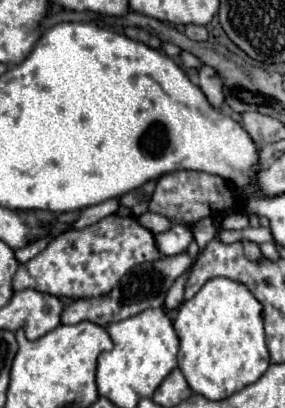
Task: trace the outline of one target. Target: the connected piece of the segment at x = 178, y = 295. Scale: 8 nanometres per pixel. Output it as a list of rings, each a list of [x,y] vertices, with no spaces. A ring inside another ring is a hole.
[[[188,272],[184,276],[180,276],[180,280],[176,280],[176,284],[170,288],[168,296],[166,296],[166,308],[176,308],[182,300],[184,300],[184,282],[188,278]]]

